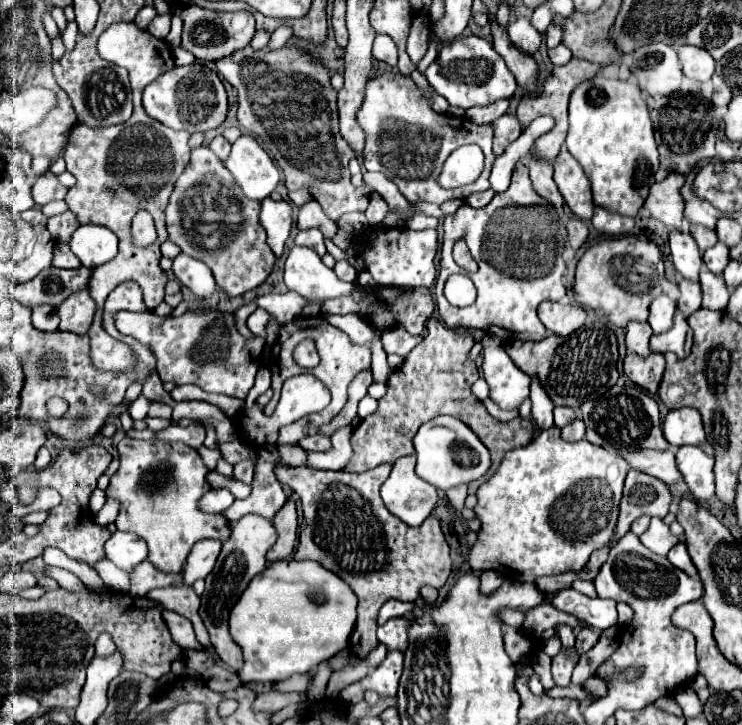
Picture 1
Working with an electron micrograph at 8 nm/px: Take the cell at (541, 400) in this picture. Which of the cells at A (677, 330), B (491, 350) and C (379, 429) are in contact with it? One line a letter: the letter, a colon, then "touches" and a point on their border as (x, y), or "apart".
A: apart
B: touches (529, 387)
C: touches (533, 423)

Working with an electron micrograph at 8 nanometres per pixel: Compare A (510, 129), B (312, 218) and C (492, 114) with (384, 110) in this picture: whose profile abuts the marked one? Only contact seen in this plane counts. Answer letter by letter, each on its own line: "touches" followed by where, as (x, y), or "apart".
A: touches (492, 141)
B: apart
C: touches (475, 123)

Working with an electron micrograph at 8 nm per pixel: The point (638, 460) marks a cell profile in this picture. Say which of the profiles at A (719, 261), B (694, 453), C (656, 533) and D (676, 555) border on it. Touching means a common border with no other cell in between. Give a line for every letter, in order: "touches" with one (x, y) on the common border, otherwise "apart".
A: apart
B: touches (677, 465)
C: apart
D: apart

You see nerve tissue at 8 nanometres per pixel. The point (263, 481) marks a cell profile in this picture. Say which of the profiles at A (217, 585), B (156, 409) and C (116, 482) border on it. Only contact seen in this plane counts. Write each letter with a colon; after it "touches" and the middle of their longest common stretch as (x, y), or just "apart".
A: touches (252, 513)
B: apart
C: touches (227, 519)

